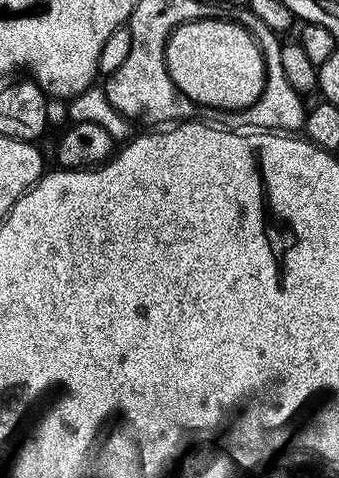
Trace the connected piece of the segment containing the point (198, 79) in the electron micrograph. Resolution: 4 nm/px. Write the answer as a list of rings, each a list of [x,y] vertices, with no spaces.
[[[210,17],[200,21],[190,21],[173,31],[165,47],[165,63],[173,83],[192,106],[204,105],[207,109],[248,109],[261,95],[265,87],[265,59],[259,45],[249,35],[246,24],[227,21],[223,17]]]

